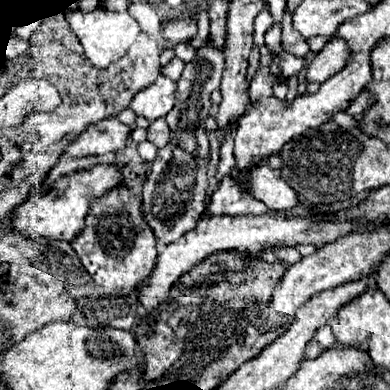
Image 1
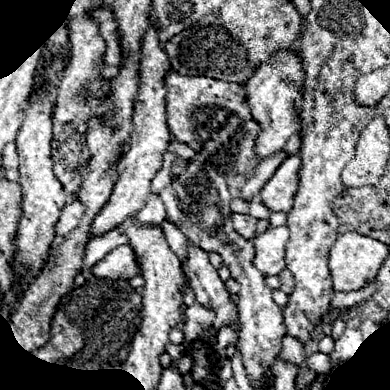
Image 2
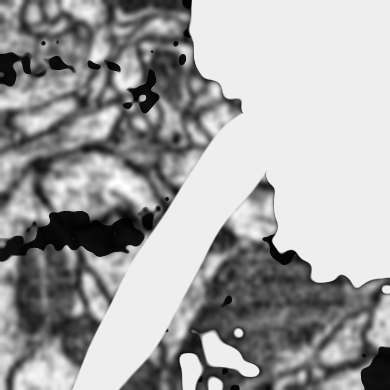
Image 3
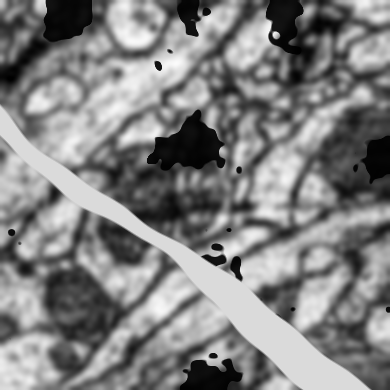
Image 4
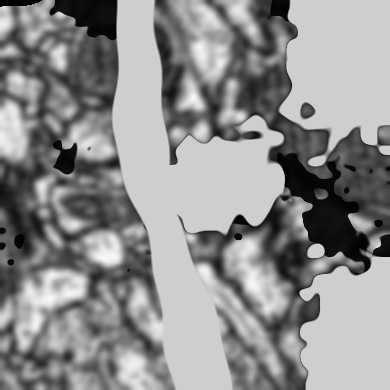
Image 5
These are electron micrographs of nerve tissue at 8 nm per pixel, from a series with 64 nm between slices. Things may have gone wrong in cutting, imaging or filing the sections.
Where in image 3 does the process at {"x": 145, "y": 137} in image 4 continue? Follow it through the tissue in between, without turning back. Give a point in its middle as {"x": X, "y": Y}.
{"x": 38, "y": 121}

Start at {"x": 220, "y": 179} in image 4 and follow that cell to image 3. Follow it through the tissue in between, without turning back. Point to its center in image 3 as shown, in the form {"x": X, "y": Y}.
{"x": 164, "y": 60}

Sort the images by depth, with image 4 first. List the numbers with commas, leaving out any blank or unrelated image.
4, 2, 1, 5, 3

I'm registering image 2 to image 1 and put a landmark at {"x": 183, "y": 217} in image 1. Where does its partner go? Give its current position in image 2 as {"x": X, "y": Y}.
{"x": 174, "y": 180}

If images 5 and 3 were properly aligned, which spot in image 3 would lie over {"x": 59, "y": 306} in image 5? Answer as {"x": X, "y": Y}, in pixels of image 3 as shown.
{"x": 90, "y": 33}

